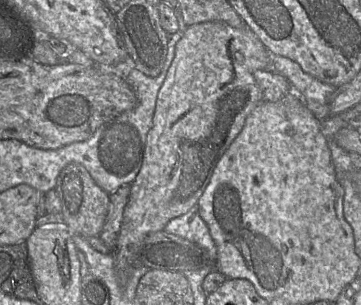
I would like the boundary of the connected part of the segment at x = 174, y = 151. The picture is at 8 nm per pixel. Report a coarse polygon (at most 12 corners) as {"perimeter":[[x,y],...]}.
{"perimeter":[[188,26],[112,253],[197,204],[274,71],[249,27]]}

